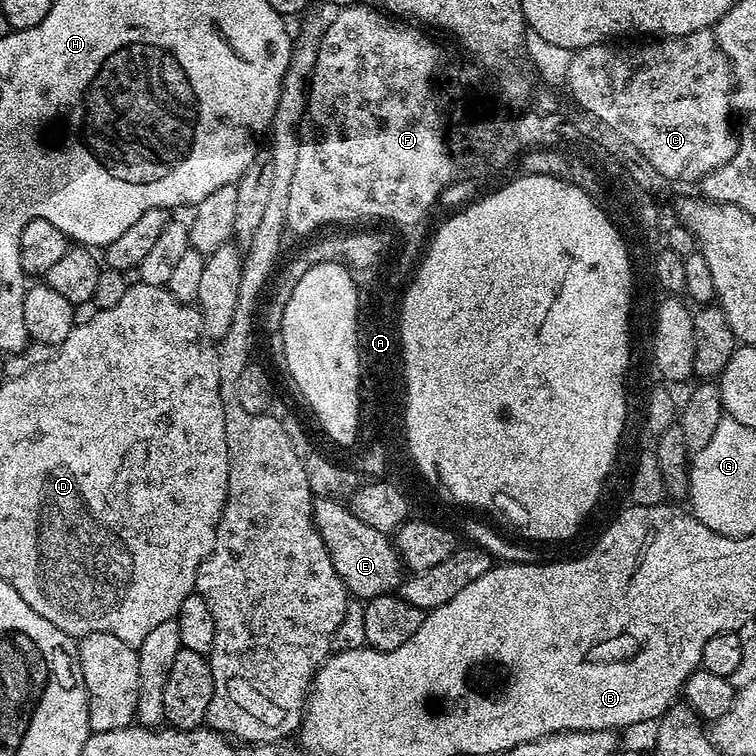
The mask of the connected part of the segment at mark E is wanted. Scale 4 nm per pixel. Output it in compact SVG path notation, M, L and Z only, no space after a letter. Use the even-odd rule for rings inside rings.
M336 498L317 499L312 506L312 521L316 523L334 568L353 597L367 602L376 596L387 595L403 584L406 569L395 543L385 533L374 530L374 526L366 526L347 503Z

